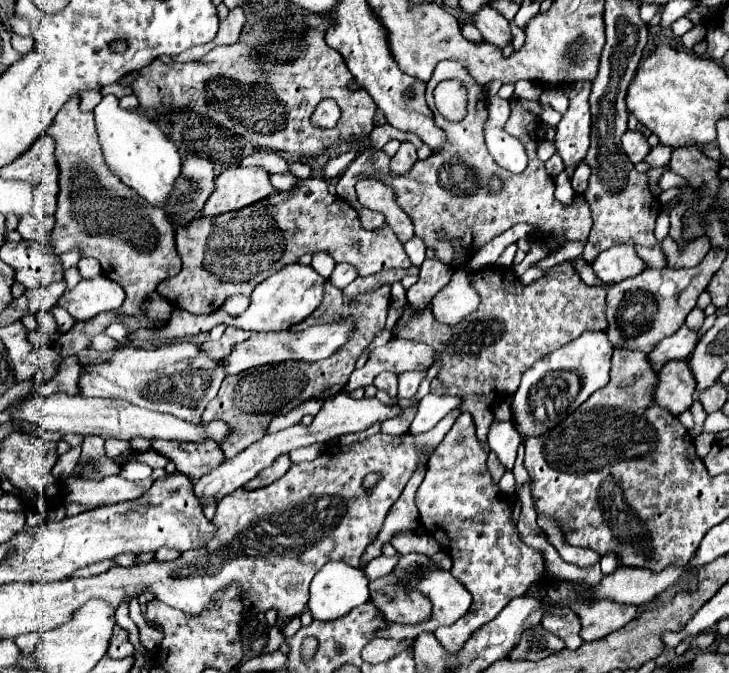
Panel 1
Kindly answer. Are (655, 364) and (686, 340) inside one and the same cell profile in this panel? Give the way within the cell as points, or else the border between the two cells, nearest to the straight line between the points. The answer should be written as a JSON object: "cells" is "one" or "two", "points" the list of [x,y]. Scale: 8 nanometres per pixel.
{"cells":"one","points":[[666,345]]}

